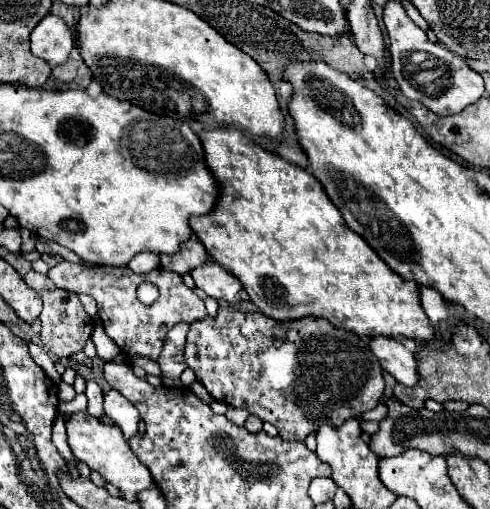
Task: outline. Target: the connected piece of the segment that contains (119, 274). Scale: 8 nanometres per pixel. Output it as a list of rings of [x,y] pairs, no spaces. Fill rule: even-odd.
[[[60,261],[56,267],[50,269],[48,277],[60,289],[66,289],[72,293],[86,293],[86,295],[94,297],[98,303],[98,315],[102,319],[106,335],[110,339],[114,339],[114,343],[126,355],[144,355],[144,357],[156,361],[162,351],[168,331],[176,323],[180,323],[180,321],[194,323],[208,315],[204,301],[190,287],[184,285],[182,275],[176,275],[174,271],[164,271],[164,267],[158,267],[144,275],[136,275],[128,267],[84,269],[82,265],[76,265],[70,261]],[[142,281],[150,281],[160,289],[160,295],[152,305],[142,305],[136,297],[136,287]]]

